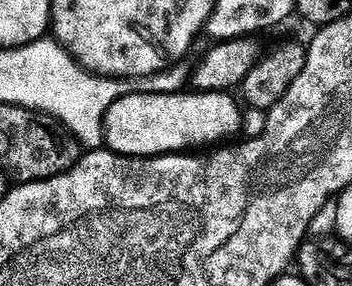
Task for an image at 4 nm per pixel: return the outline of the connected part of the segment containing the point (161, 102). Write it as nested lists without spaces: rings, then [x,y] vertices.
[[[137,91],[127,92],[126,96],[121,97],[120,100],[118,100],[116,103],[112,103],[112,107],[110,108],[110,110],[108,110],[108,112],[106,112],[106,124],[104,126],[104,145],[105,145],[105,148],[109,149],[111,153],[121,153],[123,157],[165,157],[167,155],[182,155],[182,154],[185,154],[187,151],[198,151],[198,150],[201,150],[201,149],[198,149],[201,147],[201,145],[214,145],[215,144],[214,146],[217,146],[219,143],[222,143],[222,142],[217,143],[217,141],[222,141],[225,139],[225,137],[234,137],[242,129],[242,109],[243,109],[243,106],[241,104],[239,104],[239,102],[237,100],[235,100],[236,102],[234,102],[233,99],[230,97],[233,97],[233,96],[231,96],[231,94],[229,92],[225,92],[225,93],[200,93],[197,91],[183,91],[181,93],[139,93]]]

